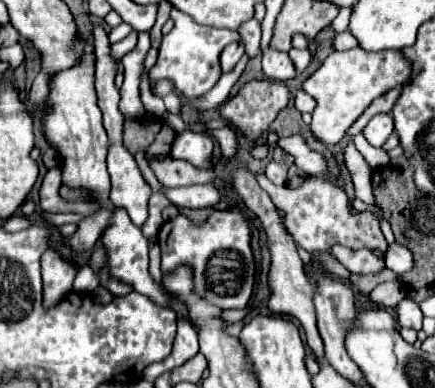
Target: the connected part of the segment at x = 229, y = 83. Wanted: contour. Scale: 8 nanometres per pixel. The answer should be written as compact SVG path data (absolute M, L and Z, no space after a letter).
M245 52L231 72L223 73L217 84L207 94L197 100L191 100L191 104L202 110L216 109L222 105L230 97L231 89L245 69L248 59Z

